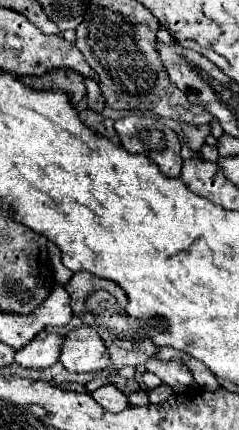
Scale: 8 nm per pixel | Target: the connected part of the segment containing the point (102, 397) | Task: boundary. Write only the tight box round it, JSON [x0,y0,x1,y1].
[92,384,128,412]

